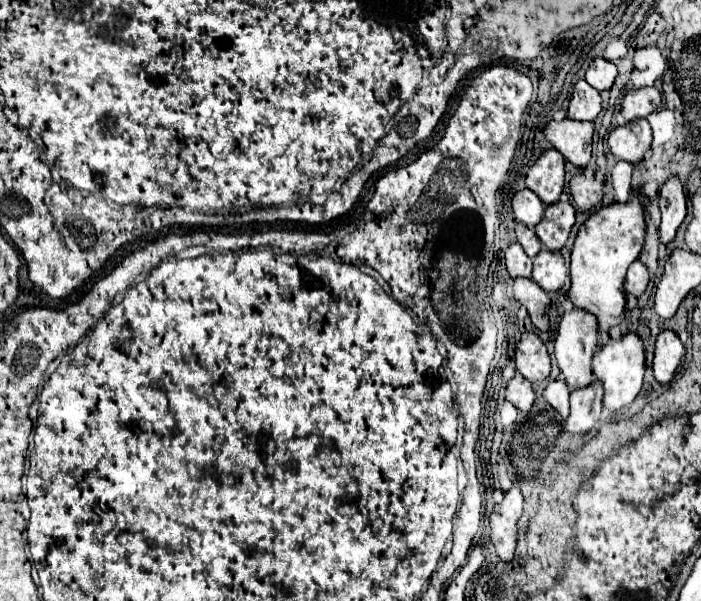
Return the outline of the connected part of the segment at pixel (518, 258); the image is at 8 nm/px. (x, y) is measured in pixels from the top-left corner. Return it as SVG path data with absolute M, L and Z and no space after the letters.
M517 242L507 248L505 264L511 278L517 278L517 276L531 278L531 258L523 252L523 248Z

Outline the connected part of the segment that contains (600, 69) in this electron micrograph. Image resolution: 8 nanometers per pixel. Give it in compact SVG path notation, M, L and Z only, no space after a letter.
M595 58L585 74L585 80L599 92L609 90L617 76L617 66L605 58Z

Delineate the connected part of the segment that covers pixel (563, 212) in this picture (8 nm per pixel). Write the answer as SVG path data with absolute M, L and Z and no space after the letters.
M555 202L545 208L543 220L537 224L535 234L549 250L561 250L575 224L575 208L571 202Z

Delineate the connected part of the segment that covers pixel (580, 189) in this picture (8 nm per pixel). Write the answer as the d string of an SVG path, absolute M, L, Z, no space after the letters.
M583 174L573 176L569 182L569 192L573 196L573 202L579 210L587 212L595 208L603 198L603 186L597 180L589 180Z

